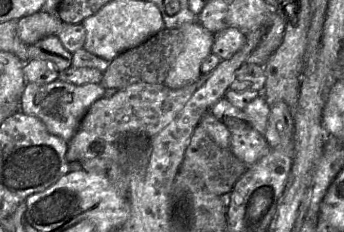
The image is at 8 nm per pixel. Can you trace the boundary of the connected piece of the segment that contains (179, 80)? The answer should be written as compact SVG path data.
M198 21L186 23L180 28L183 49L172 64L163 84L171 89L179 89L194 82L201 73L202 61L210 55L214 34L206 30Z

